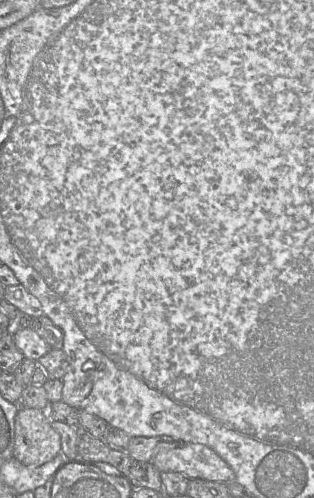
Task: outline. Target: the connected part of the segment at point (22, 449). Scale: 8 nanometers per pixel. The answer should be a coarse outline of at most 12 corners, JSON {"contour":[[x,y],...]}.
{"contour":[[20,408],[13,457],[40,466],[61,453],[48,412]]}

